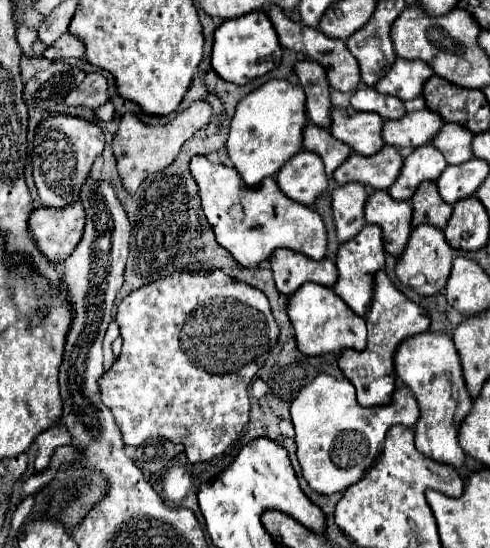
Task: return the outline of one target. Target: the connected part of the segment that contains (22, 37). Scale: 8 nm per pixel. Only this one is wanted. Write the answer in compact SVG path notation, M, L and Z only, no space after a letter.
M19 21L19 27L17 27L17 39L19 39L19 45L25 53L27 59L35 59L37 55L33 53L33 43L37 41L37 31L33 31L31 27L25 27L23 21Z

